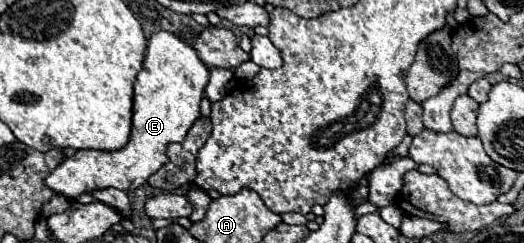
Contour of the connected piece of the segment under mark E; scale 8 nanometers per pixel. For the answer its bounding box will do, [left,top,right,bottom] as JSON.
[45,31,209,201]

